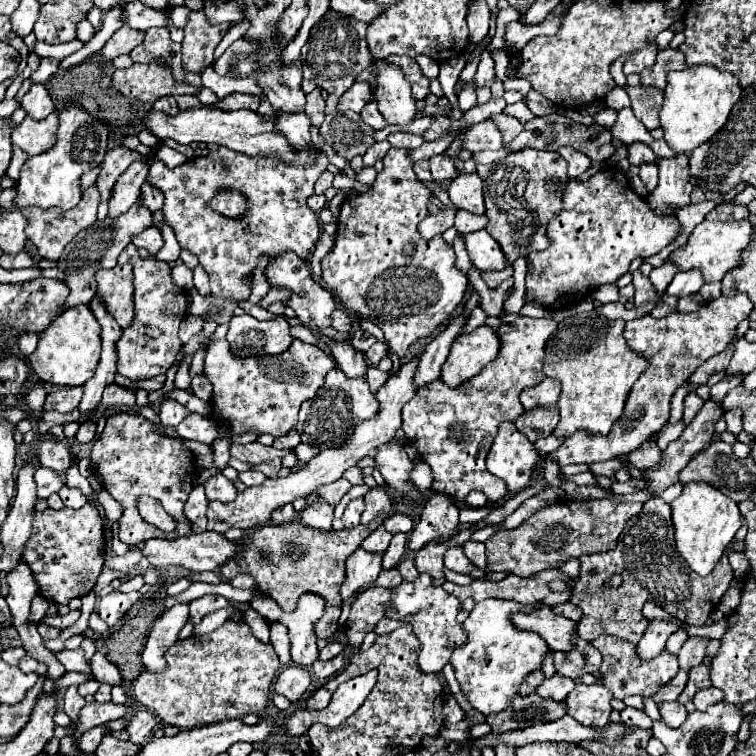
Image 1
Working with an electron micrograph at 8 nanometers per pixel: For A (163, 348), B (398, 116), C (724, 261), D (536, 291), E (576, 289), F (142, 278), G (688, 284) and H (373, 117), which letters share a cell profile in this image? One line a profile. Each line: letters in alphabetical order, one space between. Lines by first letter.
A F
B
C
D E
G
H

